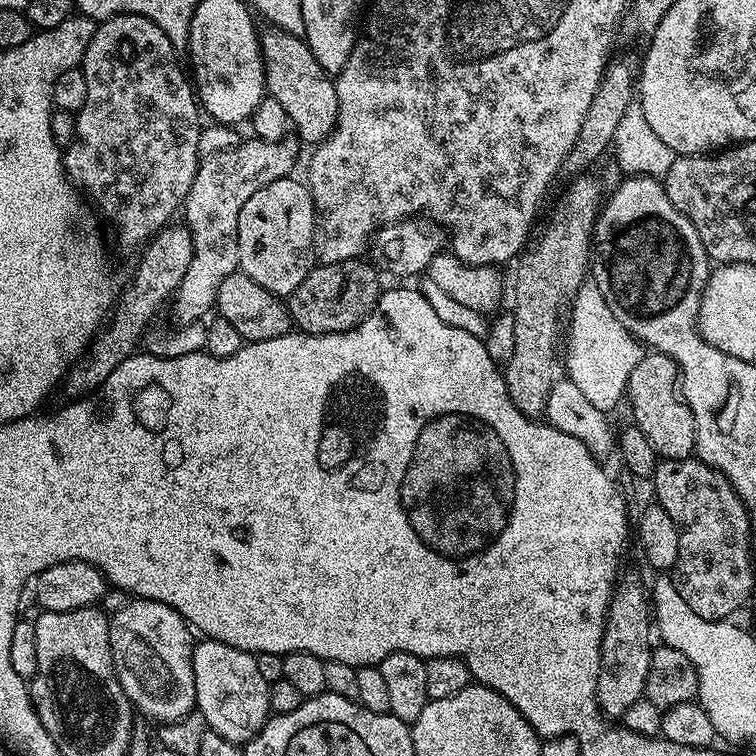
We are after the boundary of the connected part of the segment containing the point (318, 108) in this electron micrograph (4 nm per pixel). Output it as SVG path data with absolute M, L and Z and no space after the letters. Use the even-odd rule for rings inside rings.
M275 26L269 29L269 32L260 32L267 95L273 96L282 105L282 110L286 110L288 123L297 132L295 135L301 141L304 139L308 146L315 146L336 129L338 122L338 94L333 77L318 66L318 58L314 58L305 40Z

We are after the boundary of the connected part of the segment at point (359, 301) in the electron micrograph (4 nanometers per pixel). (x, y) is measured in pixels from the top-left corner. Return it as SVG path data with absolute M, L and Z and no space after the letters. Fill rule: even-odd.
M367 259L343 260L333 264L321 263L286 298L293 325L312 336L345 332L357 328L376 309L382 291L381 273Z

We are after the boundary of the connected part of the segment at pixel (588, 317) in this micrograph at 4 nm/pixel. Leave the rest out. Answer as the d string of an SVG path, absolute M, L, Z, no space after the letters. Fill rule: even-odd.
M585 281L576 290L570 316L570 338L568 352L564 354L564 366L567 377L574 382L598 410L611 413L619 402L625 399L629 374L644 358L646 350L639 341L633 339L608 304L608 300L600 297L592 304L592 287L595 281ZM573 307L573 308L572 308Z

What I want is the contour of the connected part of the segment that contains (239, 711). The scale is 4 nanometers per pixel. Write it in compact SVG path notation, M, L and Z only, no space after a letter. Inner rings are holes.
M204 638L193 647L192 669L196 708L204 715L203 723L211 731L222 734L222 738L241 746L254 739L272 712L269 684L258 670L256 656L246 650Z

